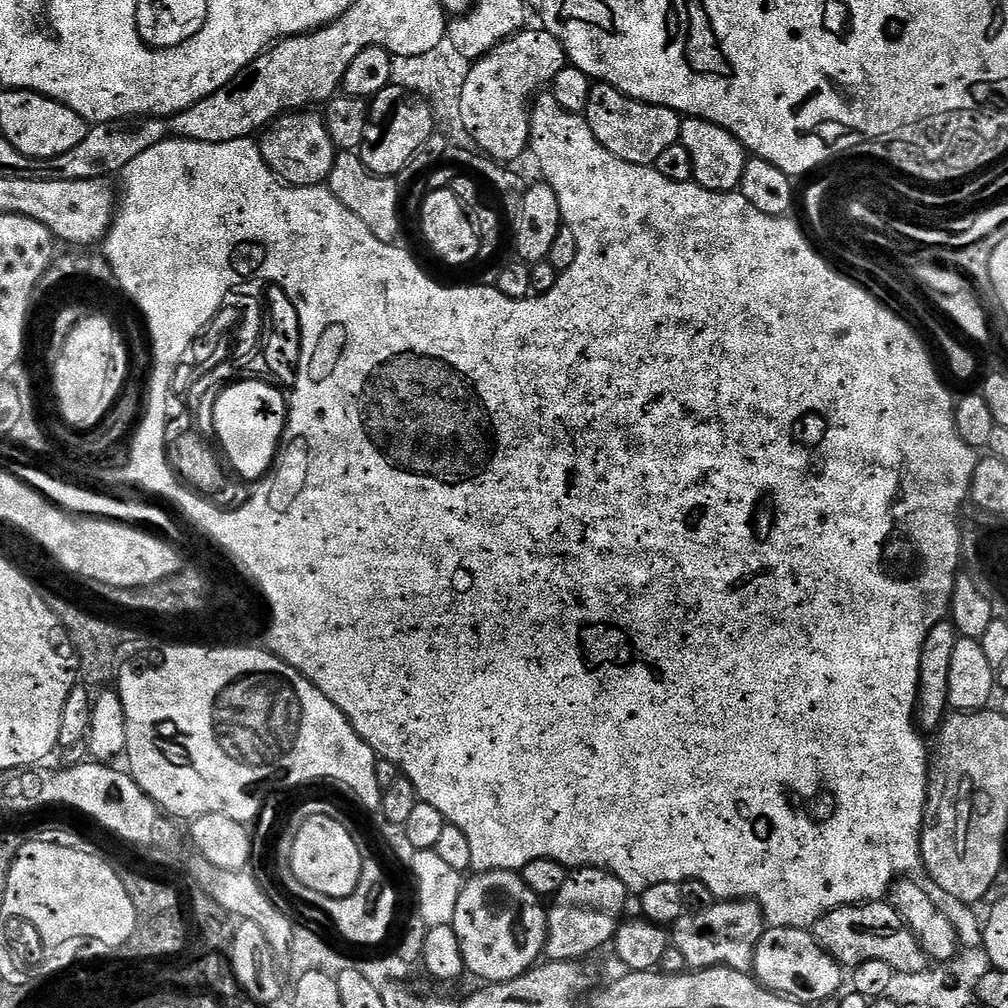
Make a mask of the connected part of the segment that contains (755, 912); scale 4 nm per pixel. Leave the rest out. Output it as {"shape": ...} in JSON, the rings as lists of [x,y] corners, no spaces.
{"shape":[[[722,900],[710,906],[710,910],[685,911],[684,916],[678,918],[676,924],[671,925],[670,944],[685,956],[689,969],[729,968],[751,973],[754,966],[754,954],[758,950],[758,942],[762,938],[765,927],[764,912],[755,900]]]}

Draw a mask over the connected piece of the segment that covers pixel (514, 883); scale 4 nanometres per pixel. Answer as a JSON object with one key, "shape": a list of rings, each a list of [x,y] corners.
{"shape":[[[494,870],[469,875],[464,882],[464,889],[458,898],[458,910],[454,910],[452,929],[458,934],[458,942],[462,946],[462,958],[465,969],[480,979],[480,982],[501,984],[503,980],[513,980],[529,972],[544,956],[544,943],[548,937],[548,913],[541,897],[526,886],[519,872]]]}

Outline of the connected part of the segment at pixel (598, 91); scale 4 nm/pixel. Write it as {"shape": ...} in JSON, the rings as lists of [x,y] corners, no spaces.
{"shape":[[[593,83],[586,119],[605,152],[622,158],[622,162],[652,166],[669,146],[680,143],[681,113],[630,98],[609,84]]]}

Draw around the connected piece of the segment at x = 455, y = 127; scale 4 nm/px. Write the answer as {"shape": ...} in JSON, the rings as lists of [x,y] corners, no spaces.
{"shape":[[[446,38],[426,54],[395,57],[392,61],[392,83],[428,102],[436,119],[435,131],[440,132],[453,149],[461,148],[464,152],[475,153],[477,146],[474,138],[470,138],[466,126],[462,126],[462,86],[466,86],[466,74],[470,74],[472,66],[473,61],[465,58],[454,47],[454,42]]]}

